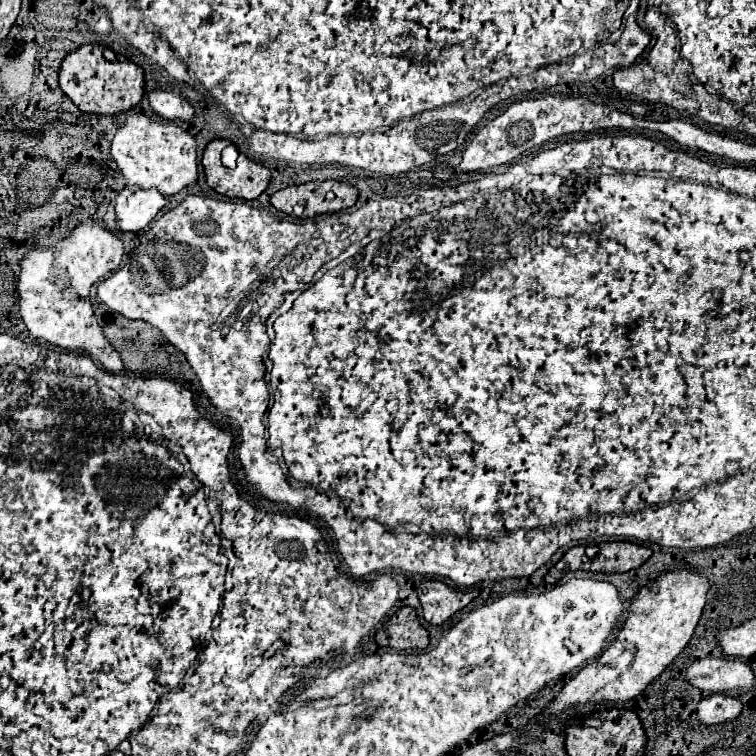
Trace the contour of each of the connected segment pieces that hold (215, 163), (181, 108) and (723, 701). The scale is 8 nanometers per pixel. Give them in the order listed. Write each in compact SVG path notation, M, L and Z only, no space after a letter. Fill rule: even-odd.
M211 140L205 148L203 168L207 184L227 198L243 198L243 200L259 198L271 180L271 172L251 162L245 154L239 154L237 168L231 170L223 166L221 152L225 146L229 146L227 140Z
M153 90L149 94L149 102L151 102L151 108L155 110L155 114L159 114L167 122L189 124L195 118L193 106L179 94L165 92L165 90Z
M711 694L699 702L697 718L705 726L717 726L723 722L733 722L741 714L743 706L739 698L731 698L725 694Z

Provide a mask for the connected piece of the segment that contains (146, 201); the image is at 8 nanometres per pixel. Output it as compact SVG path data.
M123 188L115 202L117 224L123 232L139 232L155 220L163 206L165 198L155 188L151 190Z

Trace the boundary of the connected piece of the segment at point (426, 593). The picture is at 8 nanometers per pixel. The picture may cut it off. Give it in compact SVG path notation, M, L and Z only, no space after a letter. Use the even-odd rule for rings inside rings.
M427 580L419 586L419 602L423 616L429 624L443 624L463 606L467 606L477 596L475 590L451 588L437 580Z

